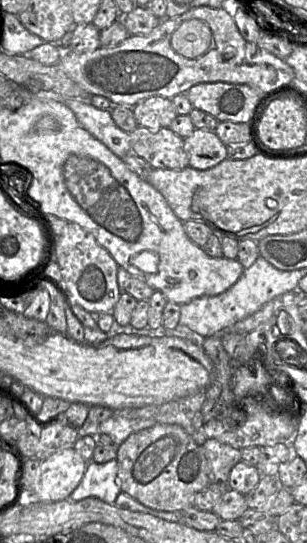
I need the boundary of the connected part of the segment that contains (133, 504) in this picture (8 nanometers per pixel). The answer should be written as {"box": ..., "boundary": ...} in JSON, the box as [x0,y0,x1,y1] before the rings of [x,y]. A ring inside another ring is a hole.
{"box":[68,458,181,522],"boundary":[[[116,458],[106,463],[88,462],[81,482],[68,499],[79,501],[87,497],[96,497],[121,509],[151,514],[172,522],[181,522],[181,510],[155,510],[122,491],[117,474]]]}

